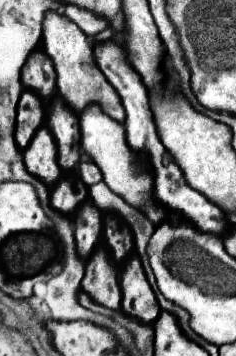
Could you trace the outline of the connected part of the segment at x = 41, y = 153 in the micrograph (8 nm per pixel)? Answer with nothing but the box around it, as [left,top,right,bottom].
[23,128,61,188]

